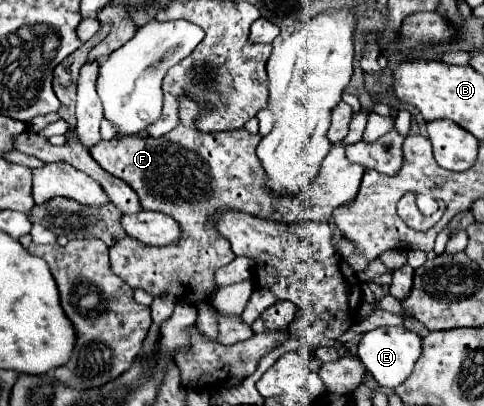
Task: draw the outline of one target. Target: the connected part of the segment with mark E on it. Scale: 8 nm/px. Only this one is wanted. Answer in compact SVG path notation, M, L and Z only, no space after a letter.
M403 326L375 328L371 332L365 332L359 342L361 362L373 374L373 378L385 388L401 386L401 382L405 382L409 378L409 374L413 372L413 366L419 356L421 356L421 338Z

